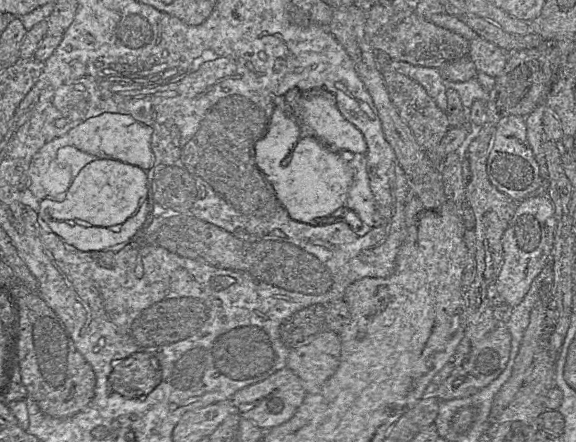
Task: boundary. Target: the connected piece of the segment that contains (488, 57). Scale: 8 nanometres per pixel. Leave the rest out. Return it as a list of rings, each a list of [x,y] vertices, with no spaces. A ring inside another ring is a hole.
[[[476,37],[469,42],[469,54],[478,73],[497,79],[504,71],[509,54],[495,44]]]

